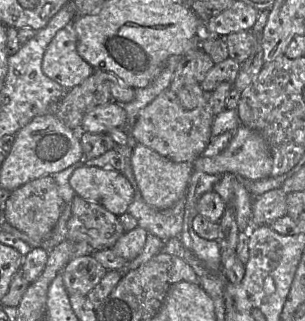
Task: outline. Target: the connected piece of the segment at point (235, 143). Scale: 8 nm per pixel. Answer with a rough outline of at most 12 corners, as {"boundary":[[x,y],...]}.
{"boundary":[[241,125],[221,153],[191,165],[256,181],[273,160],[262,135]]}

